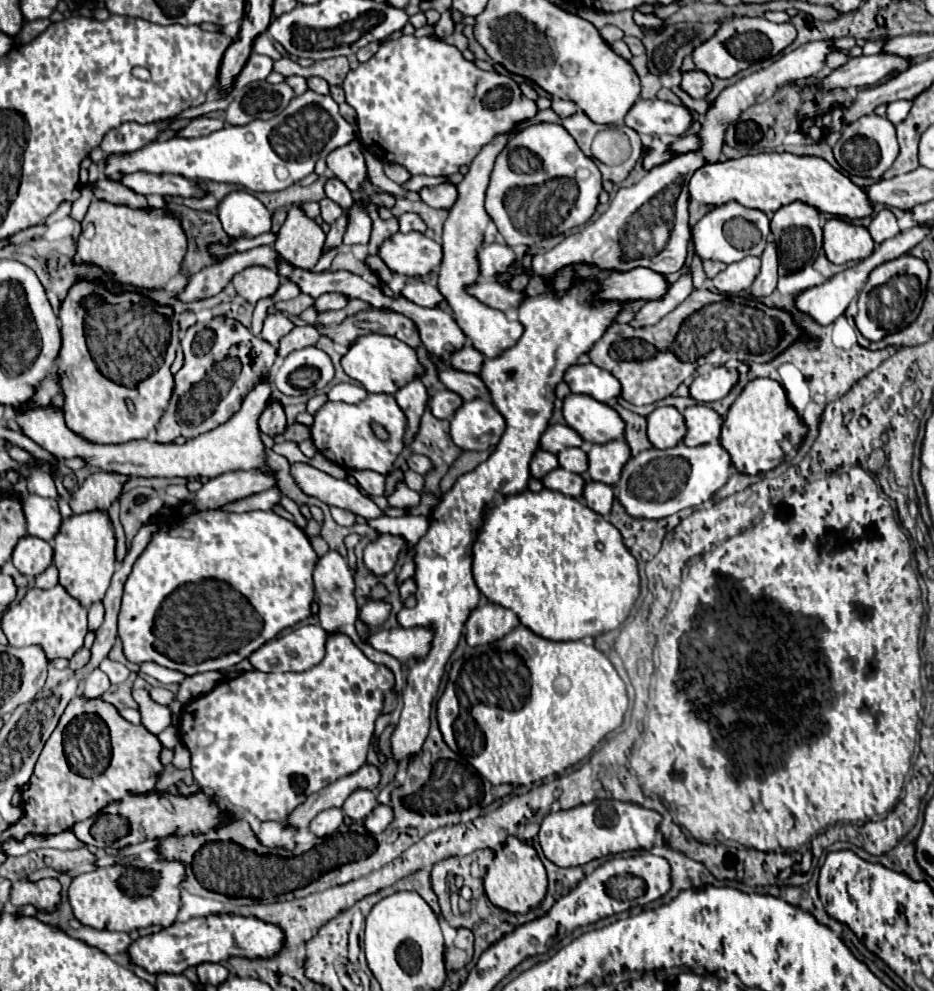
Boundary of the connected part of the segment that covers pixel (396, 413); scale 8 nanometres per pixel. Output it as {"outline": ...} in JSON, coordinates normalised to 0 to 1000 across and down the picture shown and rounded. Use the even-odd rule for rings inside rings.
{"outline":[[[394,398],[392,404],[383,408],[349,406],[336,420],[336,430],[334,430],[336,448],[349,462],[353,462],[355,466],[368,472],[377,474],[394,472],[407,478],[418,476],[420,466],[430,456],[433,438],[435,438],[435,420],[430,418],[430,412],[424,408],[424,404],[418,398]],[[398,424],[415,434],[418,442],[413,446],[403,444],[400,436],[396,434]]]}

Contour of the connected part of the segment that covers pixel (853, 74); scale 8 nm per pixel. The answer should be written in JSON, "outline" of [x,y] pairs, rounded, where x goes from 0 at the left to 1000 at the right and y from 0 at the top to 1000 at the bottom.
{"outline":[[[942,52],[936,57],[921,57],[921,59],[910,59],[908,65],[891,71],[887,77],[874,79],[872,85],[880,89],[923,89],[923,87],[936,87],[942,81],[955,77],[957,73],[972,71],[976,67],[976,59],[964,57],[964,54],[953,54],[953,52]]]}

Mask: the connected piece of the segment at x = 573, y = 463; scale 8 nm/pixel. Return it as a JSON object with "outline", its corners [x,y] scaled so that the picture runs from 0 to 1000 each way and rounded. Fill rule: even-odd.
{"outline":[[[606,452],[597,458],[597,464],[600,464],[600,470],[606,474],[617,476],[617,478],[627,478],[630,462],[623,452]]]}

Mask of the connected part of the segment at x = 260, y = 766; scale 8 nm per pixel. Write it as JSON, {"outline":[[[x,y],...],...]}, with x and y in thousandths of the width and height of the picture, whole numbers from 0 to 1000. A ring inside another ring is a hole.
{"outline":[[[353,640],[349,662],[340,672],[328,678],[302,680],[268,676],[253,684],[242,684],[229,696],[195,714],[191,739],[206,761],[208,787],[218,799],[253,817],[270,819],[276,827],[304,827],[328,803],[381,779],[392,769],[400,729],[411,714],[415,696],[422,696],[418,674],[396,668],[370,640]]]}

